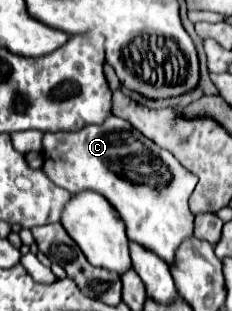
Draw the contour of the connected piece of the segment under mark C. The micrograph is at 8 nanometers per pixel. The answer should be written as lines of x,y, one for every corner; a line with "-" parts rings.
108,116
100,126
86,126
78,132
46,132
44,134
44,170
54,184
76,194
84,190
92,190
102,194
126,222
126,234
132,242
156,252
166,264
176,262
176,248
184,242
184,238
194,236
194,214
190,212
188,198
194,192
196,176
180,166
168,150
162,150
158,144
152,144
146,136
142,136
130,122

